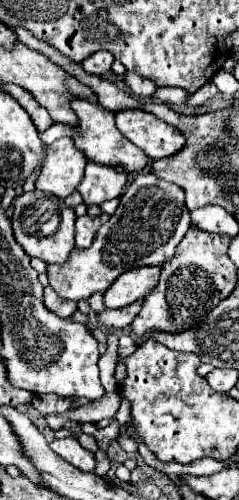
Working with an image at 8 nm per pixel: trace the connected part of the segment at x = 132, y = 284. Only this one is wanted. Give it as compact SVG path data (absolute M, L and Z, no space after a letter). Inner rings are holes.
M149 266L149 268L137 268L121 274L117 282L107 290L105 294L105 306L107 308L123 308L129 306L141 298L145 298L159 280L159 268Z

